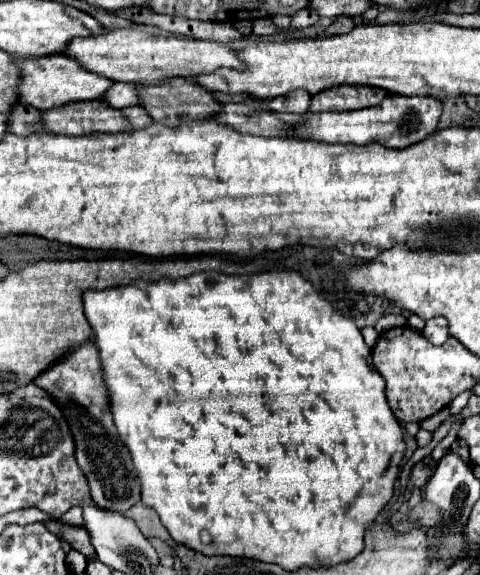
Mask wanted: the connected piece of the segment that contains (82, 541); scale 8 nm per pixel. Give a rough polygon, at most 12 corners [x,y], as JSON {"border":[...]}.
{"border":[[62,526],[62,538],[86,558],[96,558],[88,532]]}

